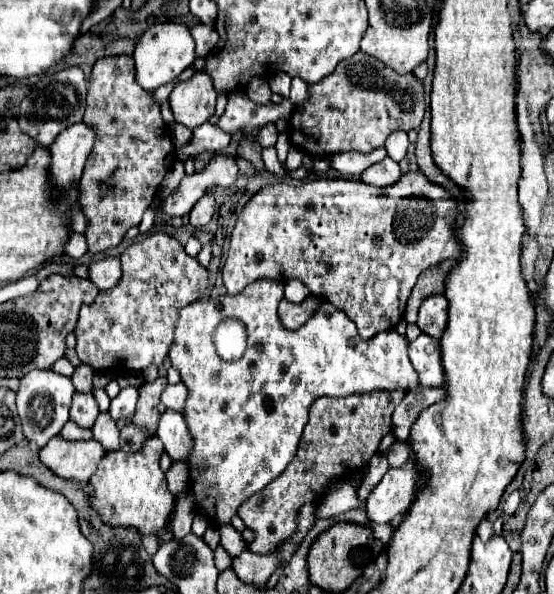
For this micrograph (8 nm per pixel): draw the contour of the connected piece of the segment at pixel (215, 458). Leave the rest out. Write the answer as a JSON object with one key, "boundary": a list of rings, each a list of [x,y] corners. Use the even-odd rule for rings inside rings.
{"boundary":[[[262,279],[250,283],[242,293],[230,297],[216,297],[208,301],[194,301],[180,311],[180,319],[174,329],[174,341],[170,347],[172,367],[178,369],[180,381],[188,389],[188,397],[182,409],[182,417],[192,437],[192,449],[186,459],[190,469],[190,493],[198,511],[212,523],[230,523],[238,507],[254,493],[262,491],[274,481],[298,451],[300,435],[308,423],[308,409],[314,399],[322,395],[344,397],[352,393],[370,391],[394,391],[418,387],[418,375],[408,359],[408,339],[400,337],[394,329],[382,331],[370,341],[362,341],[356,325],[344,311],[338,311],[332,303],[322,301],[318,311],[296,331],[286,331],[278,319],[277,309],[284,298],[284,285],[278,281]],[[224,317],[242,319],[248,329],[248,347],[240,361],[226,363],[216,355],[212,333]]]}

